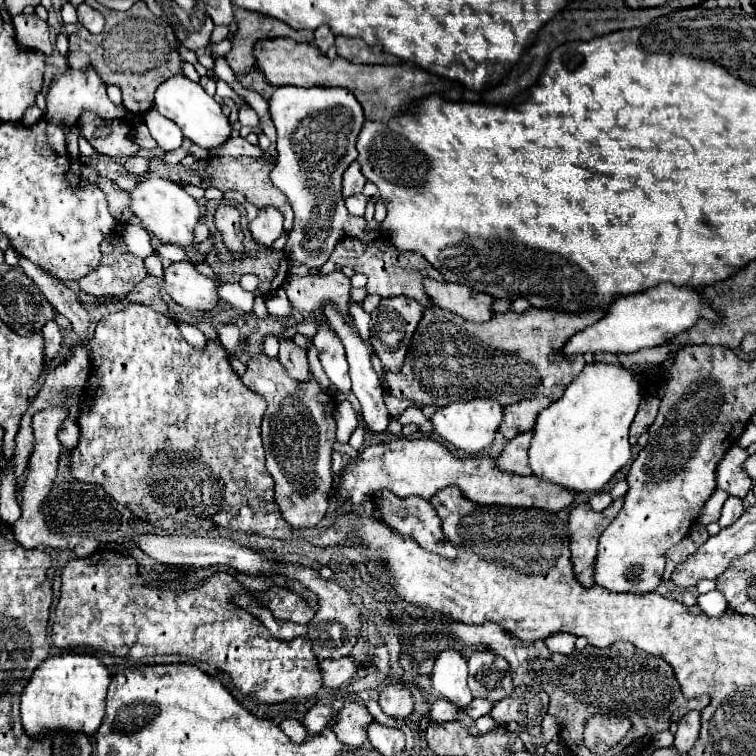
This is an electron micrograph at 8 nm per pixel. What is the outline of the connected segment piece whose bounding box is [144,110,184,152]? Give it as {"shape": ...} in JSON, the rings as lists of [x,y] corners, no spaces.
{"shape":[[[156,110],[146,112],[144,120],[146,120],[146,126],[150,128],[150,134],[156,140],[158,148],[172,152],[182,146],[184,136],[182,136],[182,130],[174,122],[170,122],[168,118],[162,118]]]}

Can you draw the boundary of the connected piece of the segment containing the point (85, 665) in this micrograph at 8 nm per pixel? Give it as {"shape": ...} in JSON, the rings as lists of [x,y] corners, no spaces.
{"shape":[[[62,652],[48,656],[32,674],[20,702],[22,724],[26,732],[40,738],[54,730],[72,730],[92,736],[104,718],[106,690],[110,684],[110,672],[102,660],[90,654]]]}

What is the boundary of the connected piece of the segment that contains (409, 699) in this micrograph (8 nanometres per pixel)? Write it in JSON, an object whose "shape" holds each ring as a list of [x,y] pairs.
{"shape":[[[404,682],[388,684],[380,694],[380,708],[392,718],[406,718],[414,712],[414,696]]]}

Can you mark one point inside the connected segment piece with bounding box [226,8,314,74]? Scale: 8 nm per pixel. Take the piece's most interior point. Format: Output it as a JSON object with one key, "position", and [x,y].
{"position":[250,27]}

